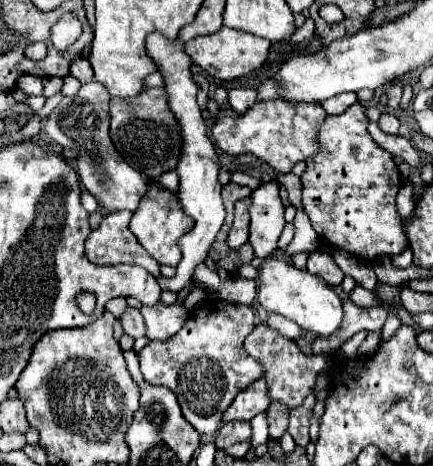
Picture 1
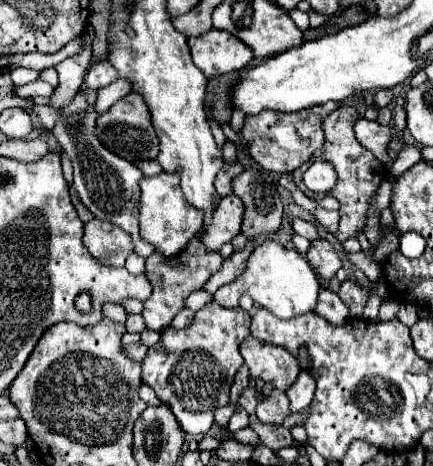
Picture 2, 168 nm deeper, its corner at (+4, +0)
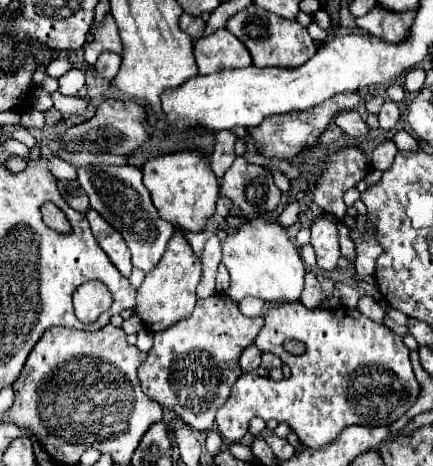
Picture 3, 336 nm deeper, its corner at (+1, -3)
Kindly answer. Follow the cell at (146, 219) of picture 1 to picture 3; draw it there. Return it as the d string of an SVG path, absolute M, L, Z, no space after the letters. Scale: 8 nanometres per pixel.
M183 150L165 156L157 156L145 162L143 184L151 192L153 204L163 220L169 220L175 228L199 232L203 230L207 218L215 212L215 202L219 198L219 180L209 168L205 154L201 150Z

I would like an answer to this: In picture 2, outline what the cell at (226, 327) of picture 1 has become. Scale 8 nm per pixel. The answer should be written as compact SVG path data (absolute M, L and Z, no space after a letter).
M212 301L196 311L188 327L180 331L166 327L160 341L148 349L142 363L142 381L170 405L180 427L188 435L206 435L214 423L214 411L228 405L234 375L244 363L238 347L248 335L248 311L240 307L226 309Z

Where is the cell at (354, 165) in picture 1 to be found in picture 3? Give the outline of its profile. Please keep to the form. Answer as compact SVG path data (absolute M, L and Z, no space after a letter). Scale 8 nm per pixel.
M351 146L351 148L341 148L337 154L333 154L317 180L315 190L311 192L313 202L325 210L335 214L337 218L343 220L347 206L343 202L343 194L349 188L355 188L359 180L369 172L369 160L365 154Z

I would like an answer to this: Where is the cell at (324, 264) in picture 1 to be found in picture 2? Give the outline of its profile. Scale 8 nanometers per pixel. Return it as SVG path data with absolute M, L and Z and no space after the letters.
M324 239L314 241L310 245L310 249L306 253L306 259L312 265L312 269L326 281L330 281L336 275L336 271L342 267L340 257L332 249L332 245L328 241L324 241Z

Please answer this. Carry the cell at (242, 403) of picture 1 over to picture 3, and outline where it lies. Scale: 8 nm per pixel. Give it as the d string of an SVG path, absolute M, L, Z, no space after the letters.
M255 344L247 346L247 348L243 350L243 354L241 354L239 364L241 364L241 370L243 370L243 372L247 372L247 370L257 370L259 364L261 364L261 350L259 350Z

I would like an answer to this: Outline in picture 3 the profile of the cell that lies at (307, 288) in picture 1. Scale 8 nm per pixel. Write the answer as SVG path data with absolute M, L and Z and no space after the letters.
M247 218L243 224L237 226L237 232L227 234L225 240L221 240L221 262L225 264L225 268L231 274L231 288L227 292L227 296L231 296L231 300L239 302L245 296L255 296L255 298L263 298L265 302L289 302L289 300L297 300L301 296L303 290L303 276L305 276L305 266L301 262L301 254L299 248L295 244L291 244L285 228L279 222L271 222L265 218Z

